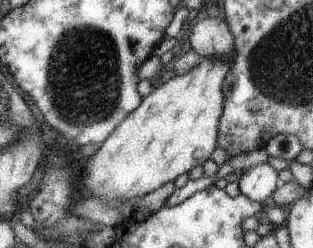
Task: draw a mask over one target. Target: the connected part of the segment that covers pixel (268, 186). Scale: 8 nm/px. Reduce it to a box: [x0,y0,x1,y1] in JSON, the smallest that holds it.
[238,164,280,203]

